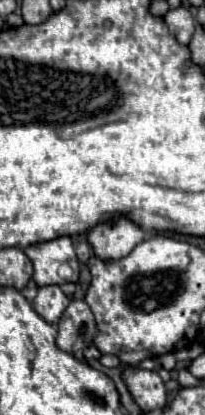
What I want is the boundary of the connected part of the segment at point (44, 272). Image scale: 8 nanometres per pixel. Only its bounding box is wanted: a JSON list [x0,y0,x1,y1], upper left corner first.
[25,236,79,288]

